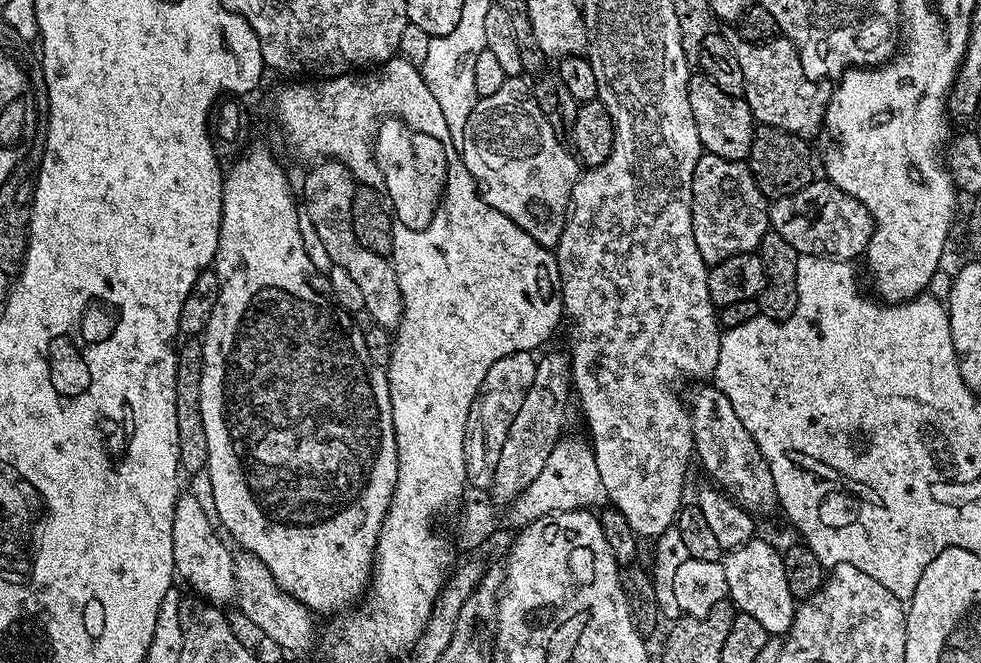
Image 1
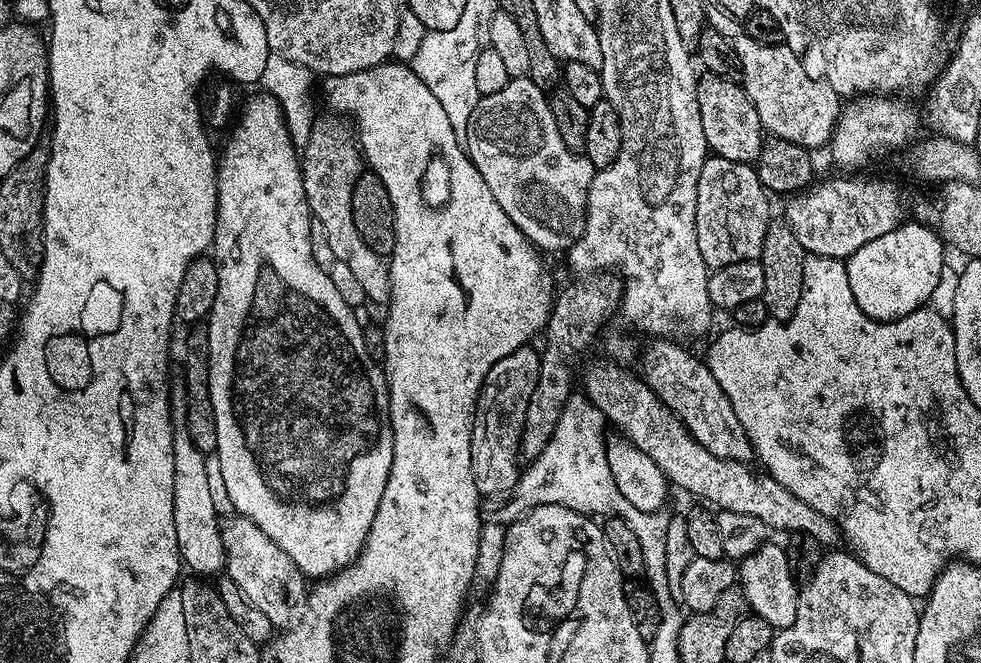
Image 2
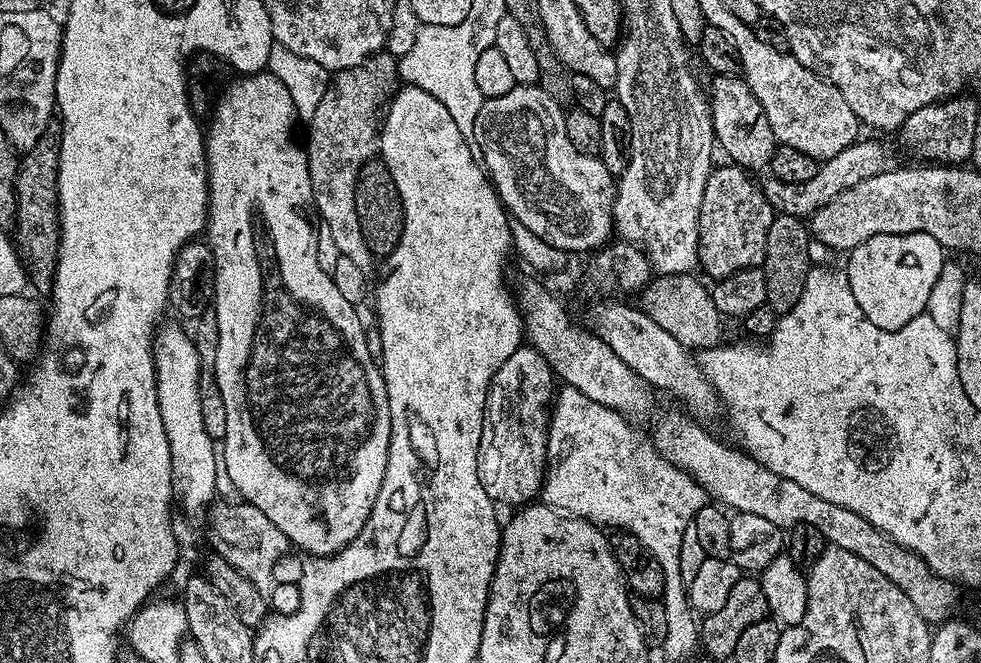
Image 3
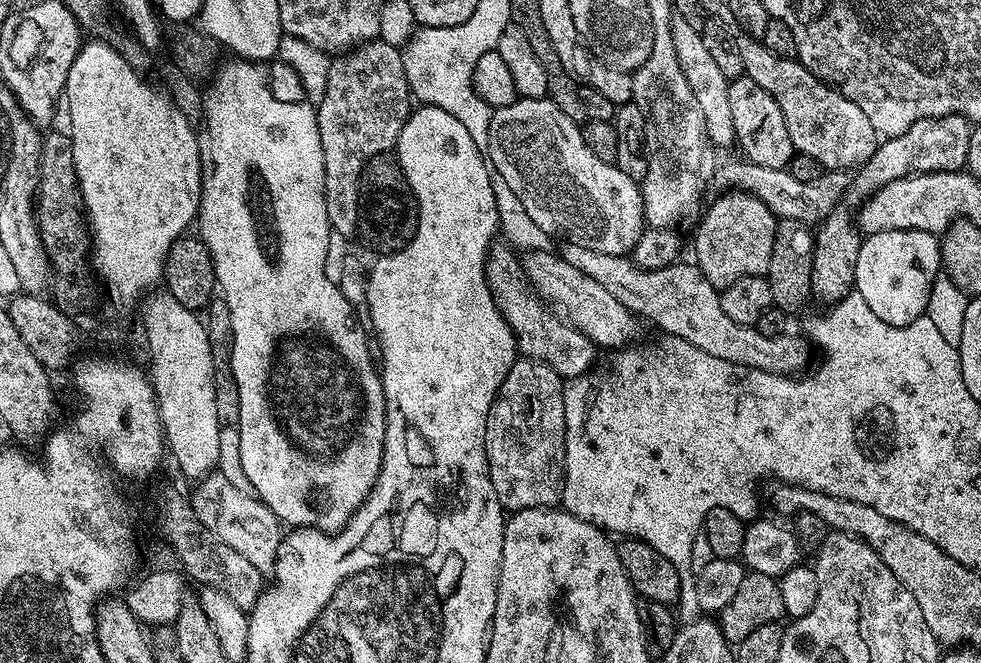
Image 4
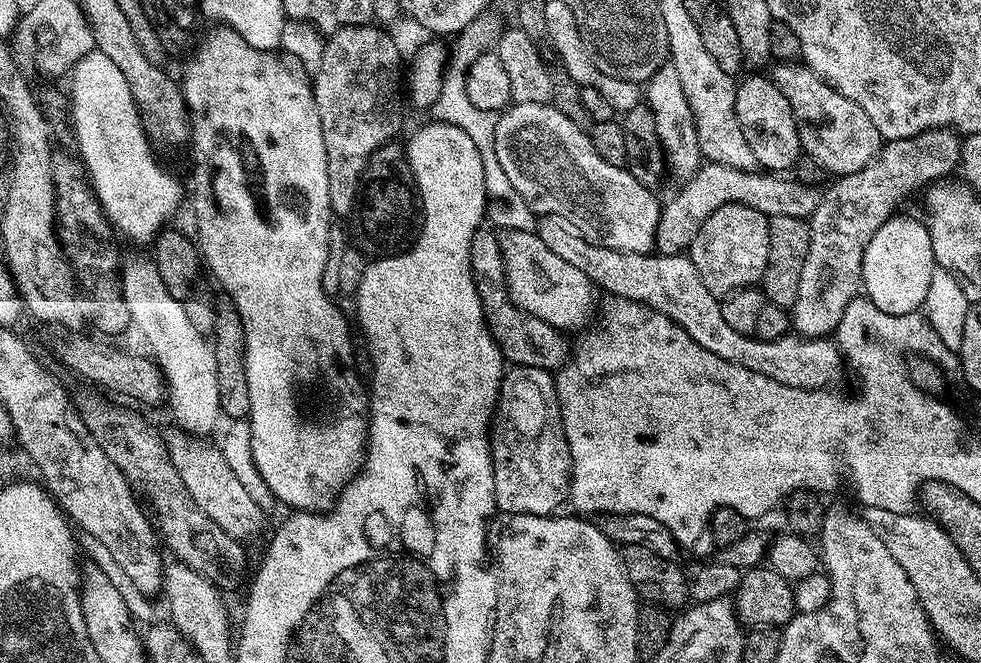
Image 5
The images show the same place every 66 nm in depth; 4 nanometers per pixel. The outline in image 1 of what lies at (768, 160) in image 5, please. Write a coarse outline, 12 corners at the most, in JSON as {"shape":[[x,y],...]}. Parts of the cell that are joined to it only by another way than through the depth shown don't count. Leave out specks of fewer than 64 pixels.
{"shape":[[689,75],[701,149],[747,161],[758,127],[747,102]]}

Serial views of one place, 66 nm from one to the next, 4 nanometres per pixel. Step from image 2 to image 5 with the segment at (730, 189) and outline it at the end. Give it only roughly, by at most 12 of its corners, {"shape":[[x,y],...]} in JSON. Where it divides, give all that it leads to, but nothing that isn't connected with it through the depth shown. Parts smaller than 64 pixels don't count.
{"shape":[[714,211],[694,238],[698,278],[718,298],[759,285],[769,217]]}

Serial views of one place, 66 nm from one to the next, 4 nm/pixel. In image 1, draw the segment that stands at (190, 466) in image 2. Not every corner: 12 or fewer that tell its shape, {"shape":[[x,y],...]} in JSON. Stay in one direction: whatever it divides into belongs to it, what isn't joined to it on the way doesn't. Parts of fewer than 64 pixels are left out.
{"shape":[[195,495],[177,499],[174,566],[197,597],[236,596],[234,552]]}

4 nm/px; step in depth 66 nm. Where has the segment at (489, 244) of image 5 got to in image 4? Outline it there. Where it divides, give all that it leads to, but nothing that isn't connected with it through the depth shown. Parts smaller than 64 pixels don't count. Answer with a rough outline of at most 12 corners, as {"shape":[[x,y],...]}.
{"shape":[[493,240],[484,273],[521,357],[561,378],[593,371],[597,345],[525,281],[517,249]]}

